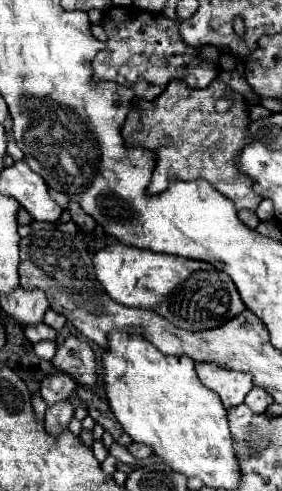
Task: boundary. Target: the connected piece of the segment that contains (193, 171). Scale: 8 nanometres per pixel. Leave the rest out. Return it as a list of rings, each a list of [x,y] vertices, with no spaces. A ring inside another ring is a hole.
[[[173,80],[159,98],[141,102],[141,110],[127,116],[121,136],[127,148],[145,148],[155,154],[155,170],[147,186],[149,196],[165,192],[169,182],[177,180],[179,172],[183,172],[181,180],[207,180],[215,190],[233,200],[237,210],[255,210],[263,198],[253,192],[253,182],[233,164],[235,154],[249,142],[247,126],[245,98],[223,82],[215,80],[203,90],[193,90],[185,82]]]

